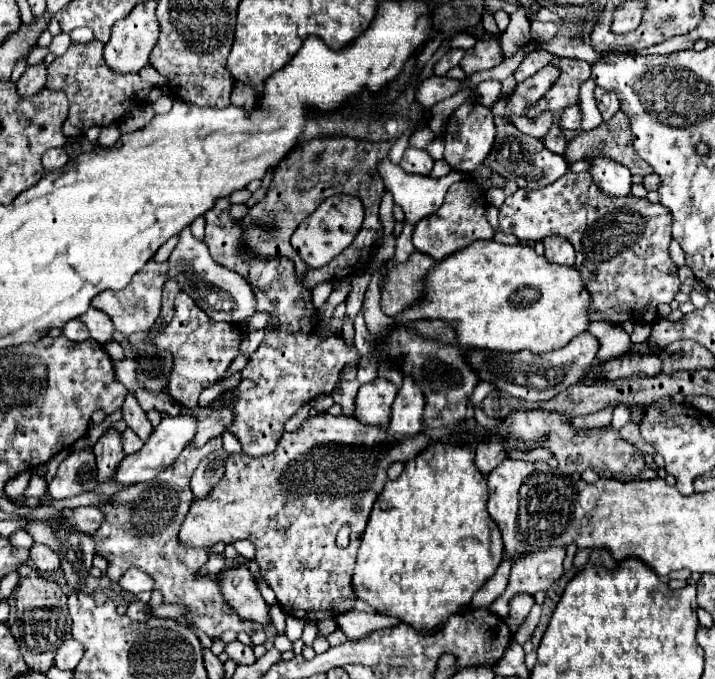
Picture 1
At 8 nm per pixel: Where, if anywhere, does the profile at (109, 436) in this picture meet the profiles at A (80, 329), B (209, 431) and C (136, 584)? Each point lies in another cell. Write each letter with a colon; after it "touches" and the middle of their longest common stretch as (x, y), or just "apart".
A: apart
B: apart
C: apart

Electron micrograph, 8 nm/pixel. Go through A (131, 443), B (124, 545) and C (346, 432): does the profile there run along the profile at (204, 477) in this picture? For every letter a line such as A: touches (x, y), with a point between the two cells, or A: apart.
A: apart
B: touches (195, 469)
C: touches (217, 482)

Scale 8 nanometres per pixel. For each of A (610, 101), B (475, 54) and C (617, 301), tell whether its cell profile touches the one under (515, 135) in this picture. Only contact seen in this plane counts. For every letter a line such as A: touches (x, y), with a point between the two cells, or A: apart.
A: apart
B: apart
C: touches (544, 185)

